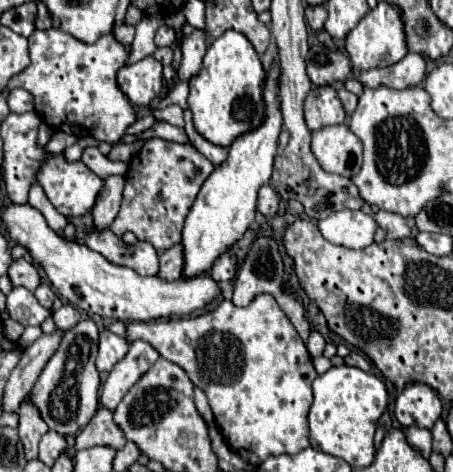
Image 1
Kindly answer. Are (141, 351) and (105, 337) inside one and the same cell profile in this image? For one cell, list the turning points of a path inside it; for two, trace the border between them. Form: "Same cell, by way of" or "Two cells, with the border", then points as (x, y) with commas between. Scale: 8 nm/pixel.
Two cells, with the border (105, 375), (113, 369), (113, 366), (115, 366), (117, 362), (120, 362), (125, 357), (125, 354), (127, 354), (127, 352), (129, 351), (130, 345)

